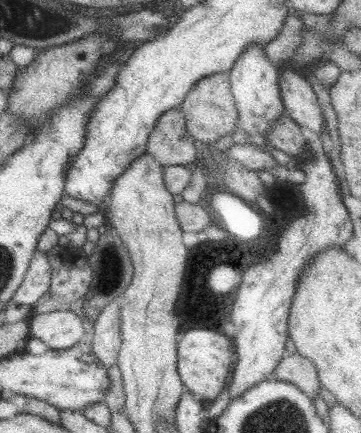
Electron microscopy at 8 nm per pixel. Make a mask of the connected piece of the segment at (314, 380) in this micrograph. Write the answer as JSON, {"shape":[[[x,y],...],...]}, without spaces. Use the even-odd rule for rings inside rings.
{"shape":[[[298,351],[294,355],[284,355],[280,359],[273,377],[280,381],[296,384],[311,400],[320,393],[320,380],[313,361],[300,355]]]}

